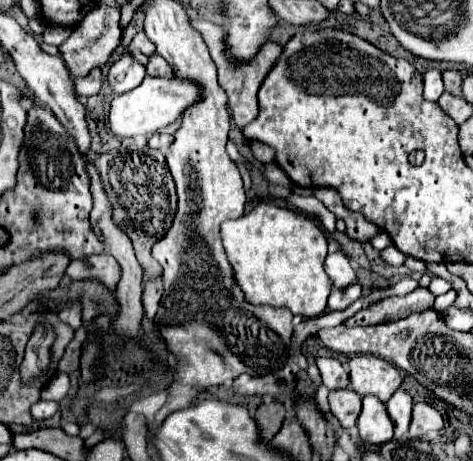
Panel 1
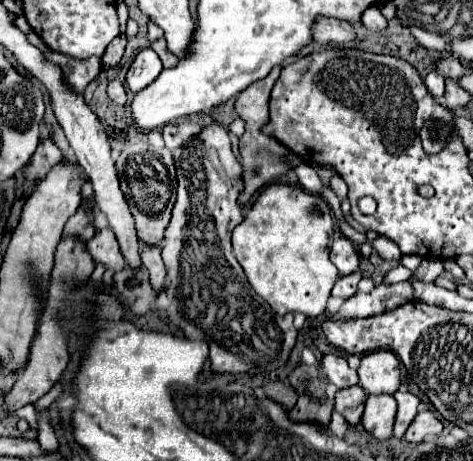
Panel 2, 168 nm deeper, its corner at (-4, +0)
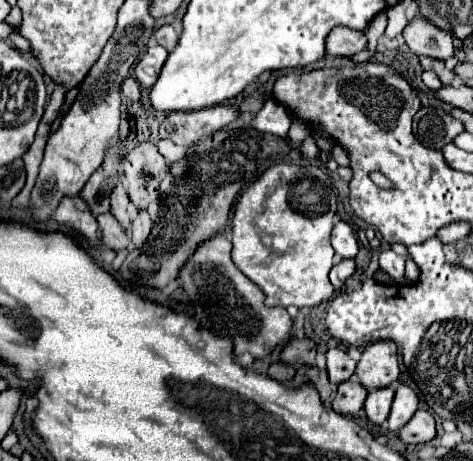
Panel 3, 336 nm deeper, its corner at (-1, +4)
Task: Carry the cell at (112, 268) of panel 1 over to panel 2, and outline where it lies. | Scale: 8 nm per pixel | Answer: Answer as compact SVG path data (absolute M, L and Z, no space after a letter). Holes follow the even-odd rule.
M100 229L88 243L86 243L86 251L90 253L90 257L94 259L94 263L102 263L114 271L122 271L126 267L126 261L120 253L118 241L114 237L114 233L110 229Z

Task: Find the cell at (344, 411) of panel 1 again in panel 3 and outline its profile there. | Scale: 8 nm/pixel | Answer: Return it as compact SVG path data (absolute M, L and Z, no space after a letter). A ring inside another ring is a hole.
M357 379L343 381L339 385L337 397L333 399L333 409L341 415L355 415L363 407L365 397L367 397L367 389Z

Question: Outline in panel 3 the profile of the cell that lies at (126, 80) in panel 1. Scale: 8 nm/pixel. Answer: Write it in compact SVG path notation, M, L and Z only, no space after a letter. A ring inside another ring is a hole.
M155 45L155 47L149 47L147 53L143 55L143 59L135 65L135 77L141 85L145 87L151 87L155 85L159 73L161 73L161 67L167 59L167 51L161 47L161 45Z

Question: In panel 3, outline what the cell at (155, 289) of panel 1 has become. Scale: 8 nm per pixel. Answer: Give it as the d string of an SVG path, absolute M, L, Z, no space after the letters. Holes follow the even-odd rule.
M139 211L135 215L135 219L133 219L131 225L133 225L131 227L131 241L133 241L135 247L141 247L147 241L147 237L149 237L153 221L151 221L151 217L149 217L147 211Z

